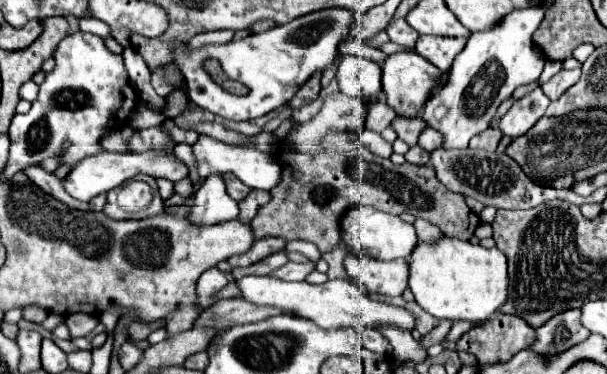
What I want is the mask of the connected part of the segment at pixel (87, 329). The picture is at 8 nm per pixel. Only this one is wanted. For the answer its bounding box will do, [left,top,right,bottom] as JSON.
[66,314,98,338]

